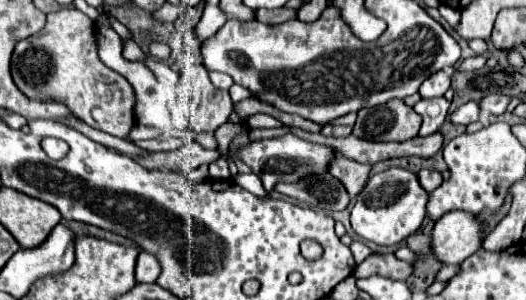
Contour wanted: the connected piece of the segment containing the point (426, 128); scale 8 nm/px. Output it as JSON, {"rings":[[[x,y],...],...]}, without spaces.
{"rings":[[[430,98],[430,100],[420,100],[414,110],[422,116],[422,126],[420,126],[420,136],[430,136],[436,130],[440,130],[440,126],[446,120],[450,102],[446,98]]]}

